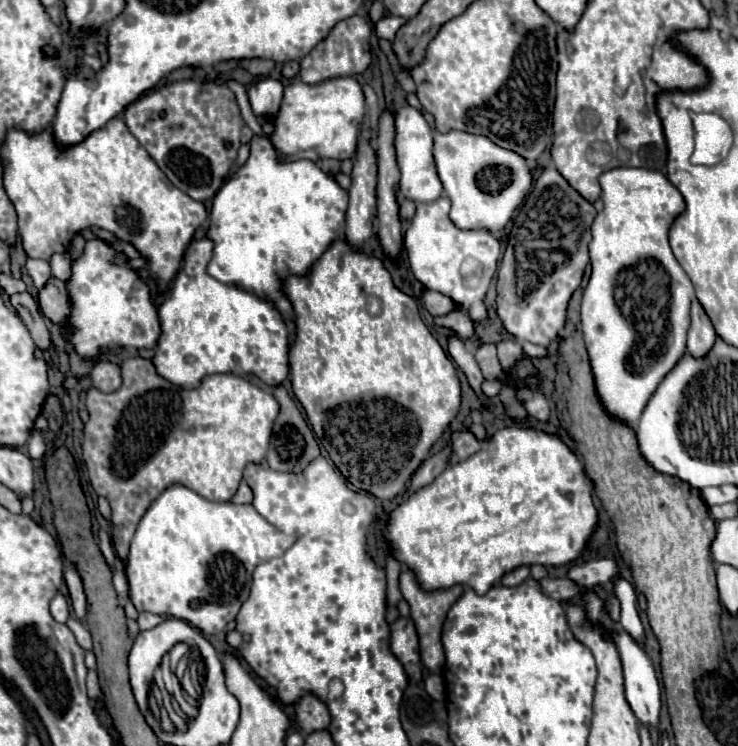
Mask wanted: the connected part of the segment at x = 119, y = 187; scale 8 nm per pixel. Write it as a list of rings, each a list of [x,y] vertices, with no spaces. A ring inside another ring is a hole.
[[[113,118],[107,126],[91,132],[85,140],[59,146],[53,130],[25,132],[19,126],[9,128],[1,144],[3,162],[3,186],[15,206],[19,222],[19,238],[27,256],[49,260],[53,252],[65,252],[75,234],[83,228],[99,226],[113,232],[117,238],[131,242],[143,256],[149,258],[149,270],[165,288],[179,272],[187,244],[191,242],[195,230],[203,226],[207,210],[201,202],[193,200],[179,188],[175,188],[161,168],[151,160],[147,150],[129,132],[123,118]]]

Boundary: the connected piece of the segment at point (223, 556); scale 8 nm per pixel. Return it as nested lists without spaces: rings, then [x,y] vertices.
[[[171,486],[167,488],[145,512],[145,516],[141,518],[137,532],[131,540],[131,548],[129,548],[129,556],[125,562],[125,574],[129,580],[129,596],[133,606],[137,608],[137,612],[151,612],[151,614],[159,614],[165,618],[177,618],[177,620],[185,620],[189,624],[193,624],[195,628],[199,628],[203,634],[219,634],[227,628],[227,624],[237,616],[239,608],[243,606],[243,600],[247,600],[249,592],[251,592],[251,574],[255,570],[255,566],[259,564],[259,556],[257,556],[257,546],[259,544],[279,544],[281,536],[277,532],[277,528],[273,528],[267,520],[263,520],[263,516],[259,516],[259,512],[255,512],[253,504],[229,504],[229,502],[211,502],[203,496],[199,496],[197,492],[185,488],[185,486]]]

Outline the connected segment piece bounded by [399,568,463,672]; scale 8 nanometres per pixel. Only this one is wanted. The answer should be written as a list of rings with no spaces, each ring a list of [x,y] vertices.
[[[403,568],[401,576],[399,576],[399,584],[401,584],[401,592],[403,592],[405,600],[411,606],[411,618],[413,618],[413,622],[417,626],[417,632],[419,632],[421,660],[423,660],[423,664],[425,664],[425,668],[429,672],[441,672],[441,668],[445,664],[445,652],[443,652],[443,644],[441,644],[441,628],[443,628],[447,610],[461,596],[463,586],[461,584],[455,584],[455,586],[451,586],[447,590],[431,590],[431,592],[425,592],[417,584],[417,576],[415,576],[415,572],[411,568]]]

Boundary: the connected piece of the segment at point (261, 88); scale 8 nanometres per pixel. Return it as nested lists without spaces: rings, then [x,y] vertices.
[[[261,78],[249,86],[249,102],[257,118],[271,116],[277,112],[281,98],[283,98],[283,84],[281,80]]]

